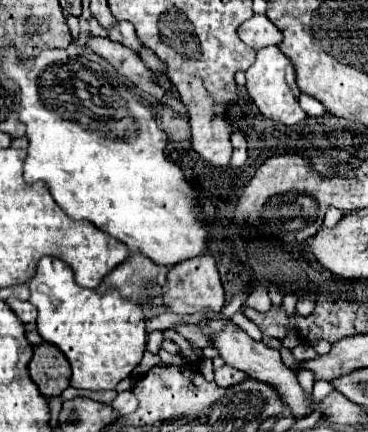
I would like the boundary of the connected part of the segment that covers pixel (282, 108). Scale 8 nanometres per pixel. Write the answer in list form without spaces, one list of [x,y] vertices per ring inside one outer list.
[[[268,46],[258,50],[256,62],[246,70],[246,90],[258,110],[276,122],[282,124],[298,124],[306,118],[306,112],[298,104],[298,86],[296,86],[296,70],[294,64],[278,50],[278,46]]]

